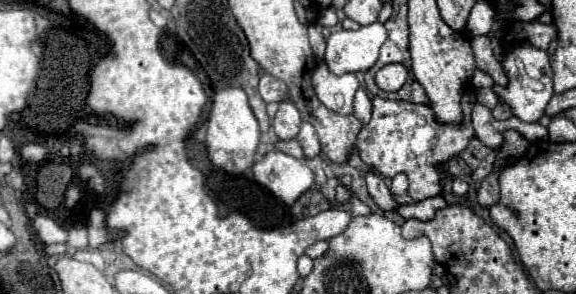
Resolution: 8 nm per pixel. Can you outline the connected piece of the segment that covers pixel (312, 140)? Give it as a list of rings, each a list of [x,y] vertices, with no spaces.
[[[303,122],[301,124],[301,132],[299,132],[297,140],[301,142],[301,146],[305,150],[305,158],[313,158],[313,156],[317,156],[321,152],[321,146],[319,146],[319,140],[317,140],[317,134],[315,134],[315,128],[309,122]]]

